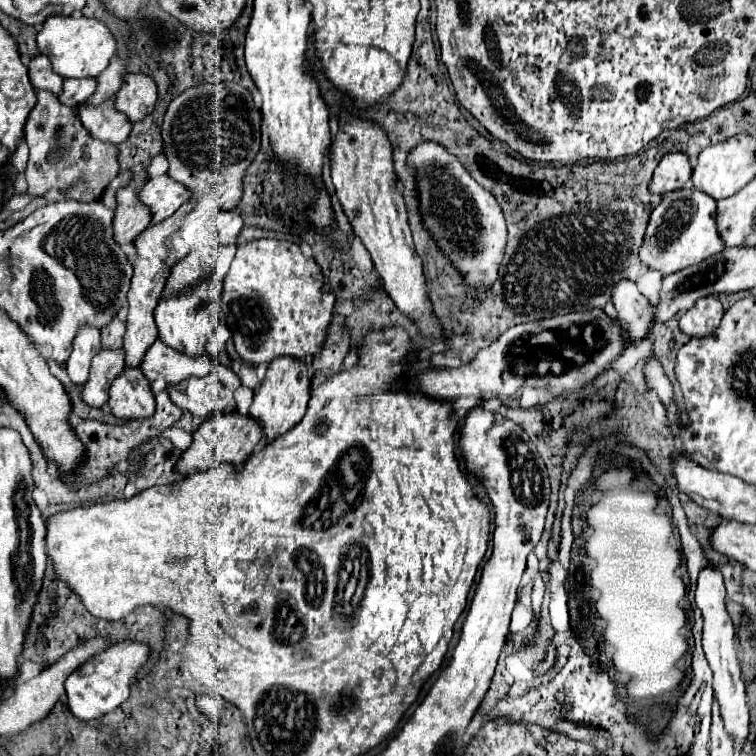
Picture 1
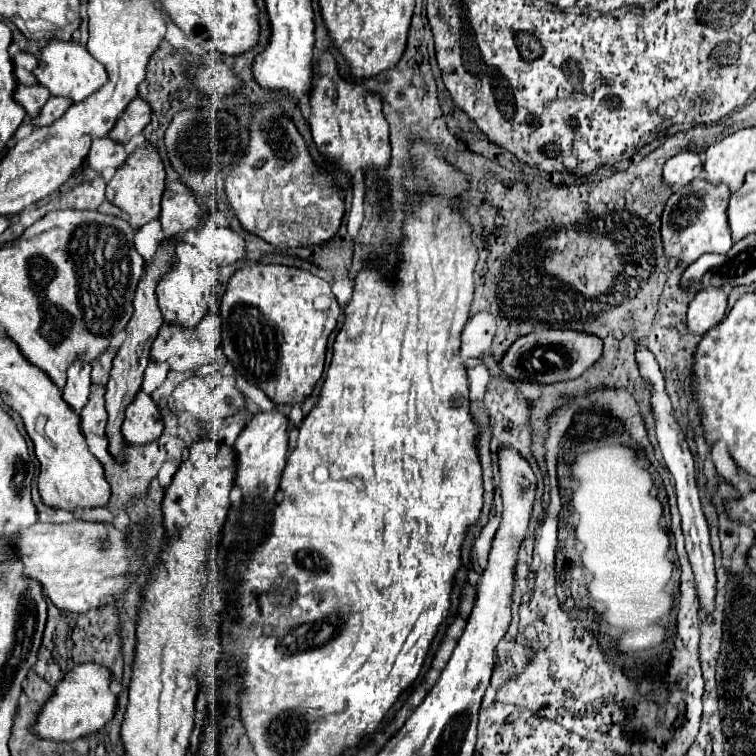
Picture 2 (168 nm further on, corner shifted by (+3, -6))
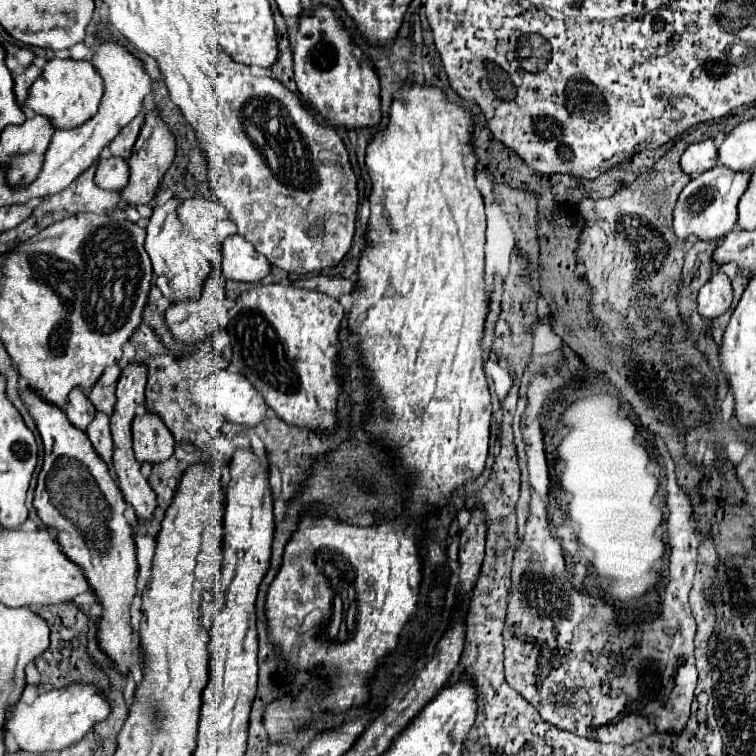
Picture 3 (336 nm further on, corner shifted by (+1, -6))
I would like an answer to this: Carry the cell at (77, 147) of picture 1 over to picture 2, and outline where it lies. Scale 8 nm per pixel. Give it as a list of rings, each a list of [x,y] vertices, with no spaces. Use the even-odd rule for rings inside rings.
[[[18,84],[14,90],[14,100],[26,110],[28,116],[36,116],[40,112],[40,106],[44,106],[44,102],[50,98],[48,90],[44,90],[44,86],[26,86],[26,84]]]

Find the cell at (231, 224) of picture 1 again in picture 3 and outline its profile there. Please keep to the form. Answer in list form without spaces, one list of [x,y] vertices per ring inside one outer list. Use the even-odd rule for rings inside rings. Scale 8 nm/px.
[[[232,234],[222,242],[222,274],[230,280],[258,282],[270,272],[264,254],[258,254],[250,242]]]

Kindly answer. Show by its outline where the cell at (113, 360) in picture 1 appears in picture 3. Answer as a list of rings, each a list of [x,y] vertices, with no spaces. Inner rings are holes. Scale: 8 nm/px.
[[[98,414],[94,416],[94,422],[90,422],[90,426],[86,428],[86,434],[94,446],[94,450],[100,454],[100,458],[110,466],[112,464],[112,436],[110,436],[110,428],[108,428],[108,416],[106,414]]]

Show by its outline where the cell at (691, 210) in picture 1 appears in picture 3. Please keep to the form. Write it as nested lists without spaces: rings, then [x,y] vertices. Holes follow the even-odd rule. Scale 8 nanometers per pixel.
[[[724,166],[692,178],[678,196],[674,208],[674,234],[680,242],[684,240],[720,240],[736,224],[736,204],[744,194],[750,180],[750,172],[732,172]]]

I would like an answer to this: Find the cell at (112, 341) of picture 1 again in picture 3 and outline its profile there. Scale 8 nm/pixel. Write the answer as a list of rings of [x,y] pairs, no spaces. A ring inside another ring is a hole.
[[[96,382],[88,394],[88,398],[92,400],[92,404],[96,406],[96,410],[104,412],[104,414],[112,414],[114,410],[114,404],[116,404],[116,396],[114,396],[114,388],[116,384],[110,384],[110,386],[104,386],[102,382]]]

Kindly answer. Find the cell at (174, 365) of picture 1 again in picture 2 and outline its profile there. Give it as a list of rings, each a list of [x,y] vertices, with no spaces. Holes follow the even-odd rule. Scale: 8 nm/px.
[[[214,310],[208,312],[194,328],[184,328],[180,324],[164,322],[160,326],[156,342],[152,344],[152,360],[164,360],[170,364],[170,370],[176,372],[186,372],[186,370],[198,372],[202,366],[214,362],[218,346],[220,346],[220,314]]]

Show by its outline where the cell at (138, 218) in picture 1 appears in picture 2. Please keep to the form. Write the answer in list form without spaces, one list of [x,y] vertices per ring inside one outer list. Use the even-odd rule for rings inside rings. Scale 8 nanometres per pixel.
[[[144,142],[128,156],[126,164],[120,170],[116,170],[116,174],[108,182],[106,200],[122,208],[130,216],[128,222],[132,224],[132,228],[140,228],[148,220],[158,216],[164,190],[166,190],[166,172],[164,172],[164,164],[158,154],[158,148],[152,146],[150,142]]]

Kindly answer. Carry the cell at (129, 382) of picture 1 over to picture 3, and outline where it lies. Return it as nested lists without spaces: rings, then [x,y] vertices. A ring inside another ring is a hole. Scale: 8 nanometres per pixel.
[[[146,412],[132,420],[134,454],[140,462],[168,460],[174,452],[174,438],[158,414]]]

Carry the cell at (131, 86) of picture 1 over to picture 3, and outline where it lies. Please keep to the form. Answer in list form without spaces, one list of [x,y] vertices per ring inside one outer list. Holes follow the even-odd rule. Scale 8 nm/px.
[[[140,112],[128,126],[124,126],[124,128],[120,130],[120,134],[118,134],[118,136],[110,142],[110,146],[108,146],[108,150],[110,150],[112,156],[122,156],[122,158],[128,160],[128,156],[130,156],[130,152],[132,152],[132,146],[134,146],[138,134],[140,134],[142,122],[144,122],[144,114]]]

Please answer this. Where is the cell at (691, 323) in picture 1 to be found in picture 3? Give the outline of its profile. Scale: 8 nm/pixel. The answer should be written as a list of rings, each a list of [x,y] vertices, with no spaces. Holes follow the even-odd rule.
[[[716,272],[698,294],[698,312],[704,320],[716,320],[732,306],[732,286],[724,272]]]

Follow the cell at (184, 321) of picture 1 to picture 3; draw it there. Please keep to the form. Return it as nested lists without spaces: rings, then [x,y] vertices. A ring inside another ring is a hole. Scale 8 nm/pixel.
[[[172,198],[164,206],[154,206],[154,214],[146,228],[146,252],[152,260],[154,268],[154,282],[162,290],[162,296],[170,302],[182,302],[182,300],[196,300],[202,294],[202,286],[212,270],[210,262],[202,256],[202,252],[196,246],[196,242],[184,232],[178,216],[176,206],[180,200]]]

